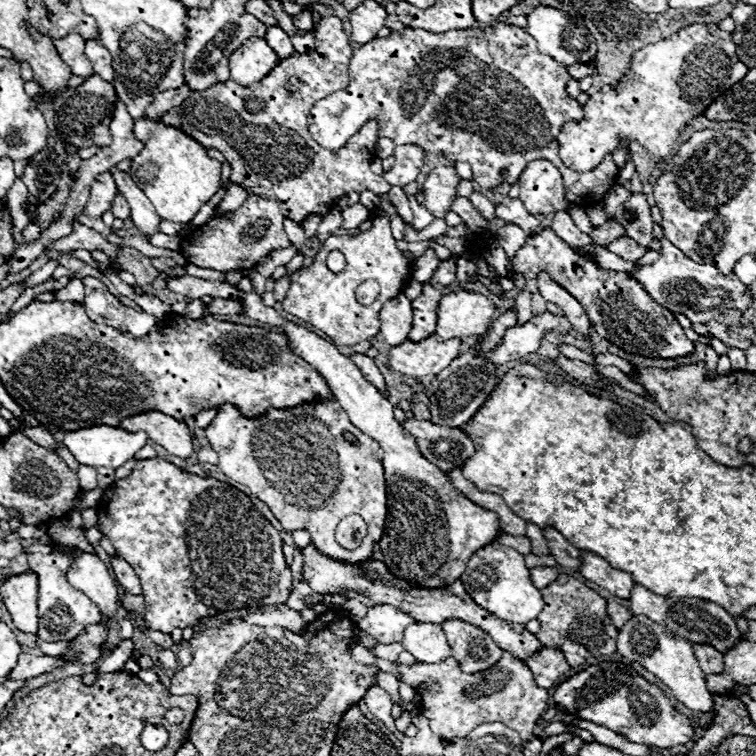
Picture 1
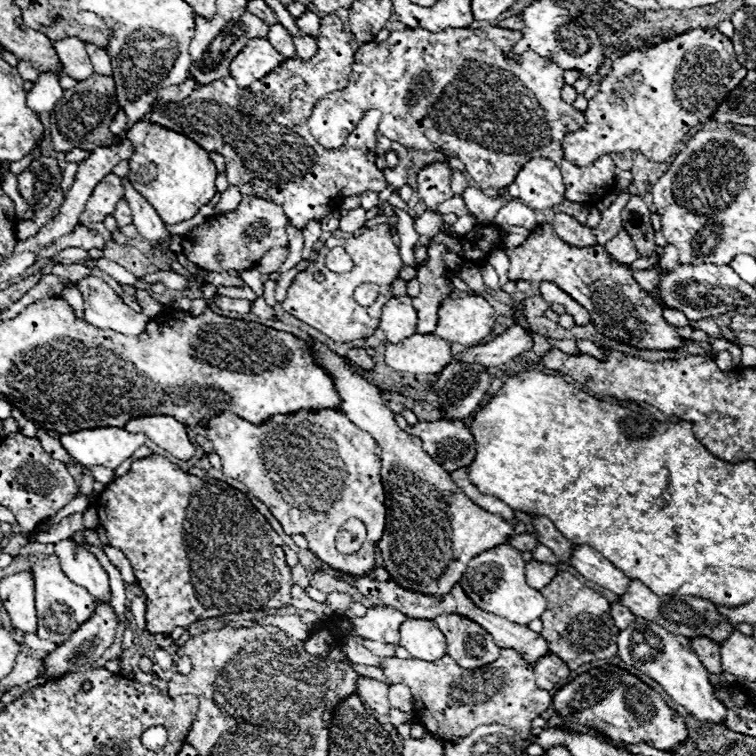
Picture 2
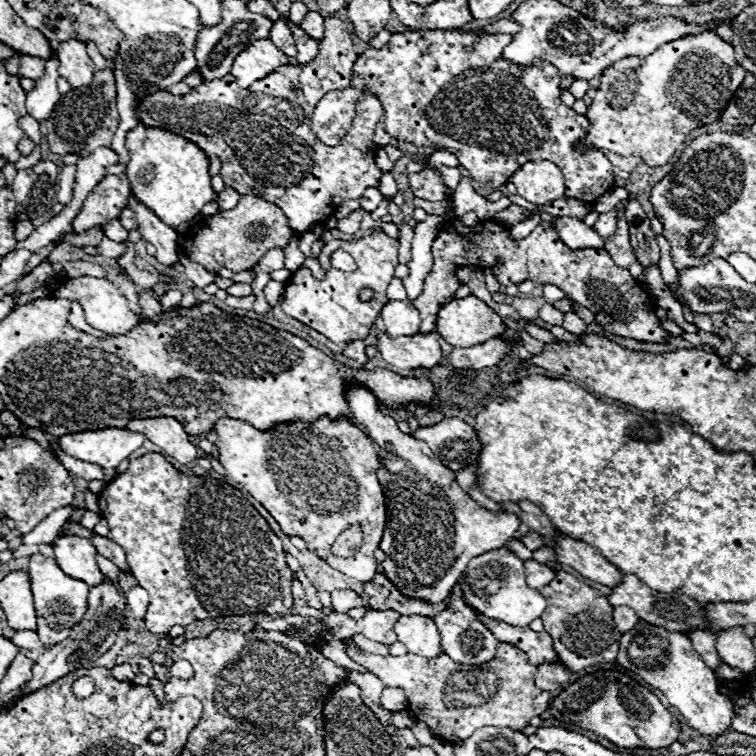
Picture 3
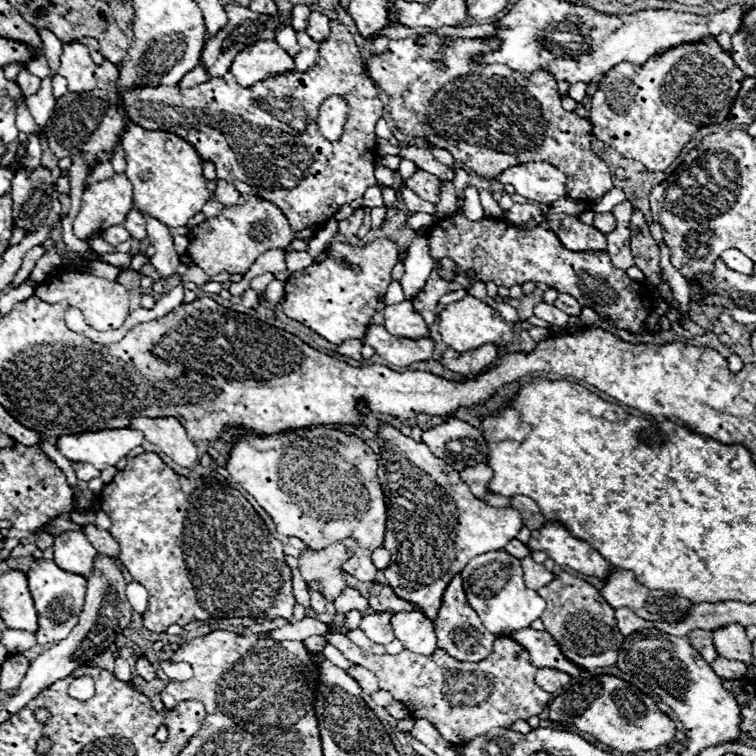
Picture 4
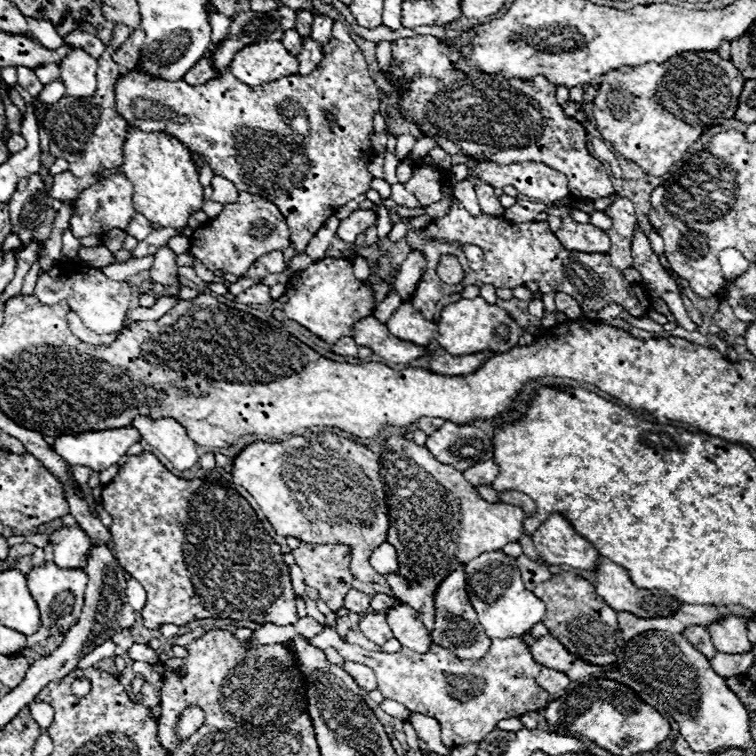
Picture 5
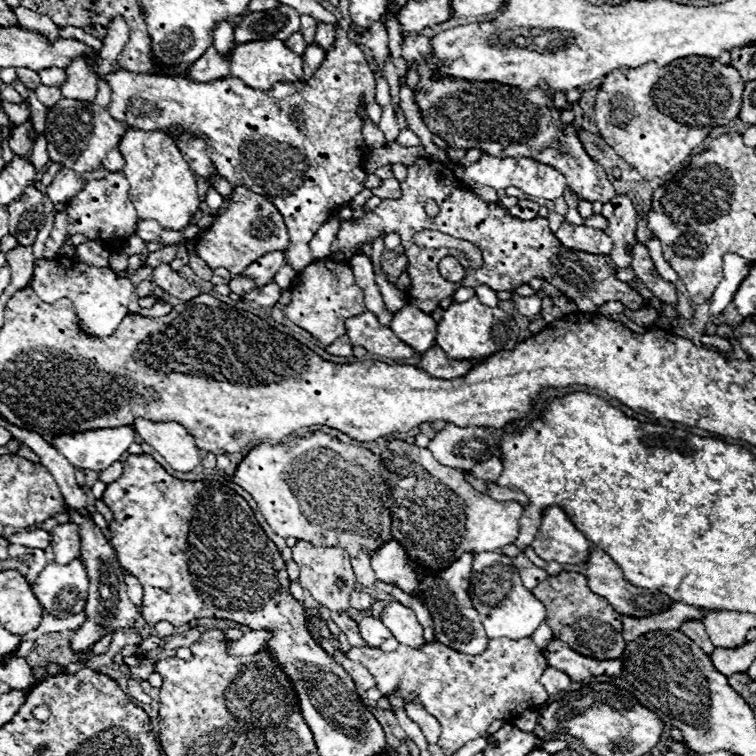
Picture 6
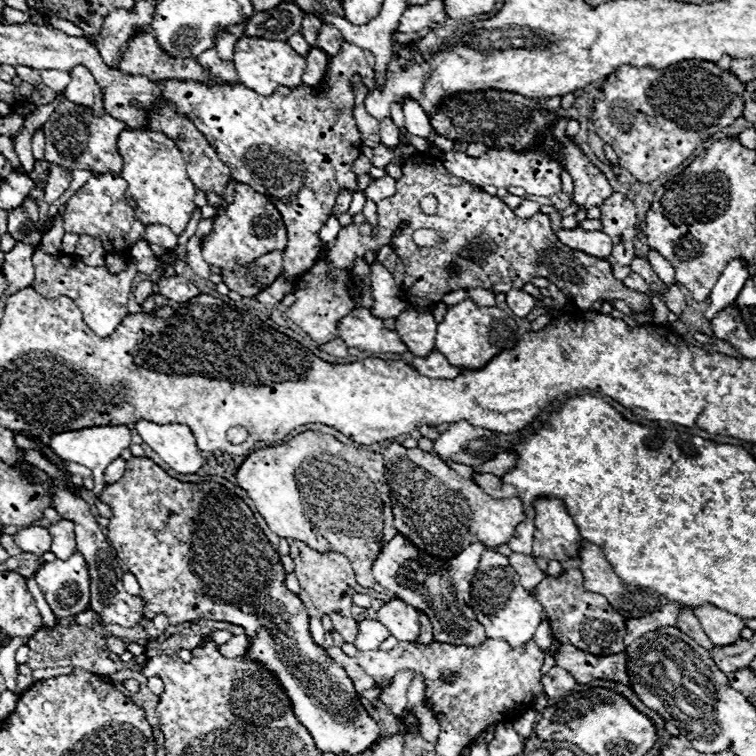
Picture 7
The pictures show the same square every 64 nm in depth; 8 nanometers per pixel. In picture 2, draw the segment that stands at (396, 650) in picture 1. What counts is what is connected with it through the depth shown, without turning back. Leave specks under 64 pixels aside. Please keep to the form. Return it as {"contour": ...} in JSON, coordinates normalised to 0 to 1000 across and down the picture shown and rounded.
{"contour":[[[479,847],[479,852],[497,868],[519,868],[524,860],[524,852],[505,852],[505,849],[495,849],[495,847]]]}

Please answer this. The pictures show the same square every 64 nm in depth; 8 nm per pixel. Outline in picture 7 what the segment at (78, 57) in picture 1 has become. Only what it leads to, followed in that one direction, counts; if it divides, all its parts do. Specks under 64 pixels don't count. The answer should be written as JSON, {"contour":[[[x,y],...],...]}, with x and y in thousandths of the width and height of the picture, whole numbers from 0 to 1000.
{"contour":[[[101,87],[93,95],[93,101],[95,101],[95,106],[87,114],[87,119],[85,119],[87,130],[93,135],[103,138],[103,140],[119,143],[127,153],[135,153],[138,151],[135,124],[132,124],[132,116],[130,116],[124,101],[119,98],[119,93],[114,93],[111,87]]]}

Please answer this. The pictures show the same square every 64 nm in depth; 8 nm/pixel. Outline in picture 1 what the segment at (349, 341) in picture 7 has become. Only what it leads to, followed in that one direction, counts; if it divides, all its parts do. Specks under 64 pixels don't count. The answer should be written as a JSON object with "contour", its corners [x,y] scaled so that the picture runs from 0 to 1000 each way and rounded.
{"contour":[[[571,444],[556,452],[532,452],[519,458],[513,466],[516,487],[542,497],[577,497],[582,495],[603,471],[608,450],[579,452]]]}

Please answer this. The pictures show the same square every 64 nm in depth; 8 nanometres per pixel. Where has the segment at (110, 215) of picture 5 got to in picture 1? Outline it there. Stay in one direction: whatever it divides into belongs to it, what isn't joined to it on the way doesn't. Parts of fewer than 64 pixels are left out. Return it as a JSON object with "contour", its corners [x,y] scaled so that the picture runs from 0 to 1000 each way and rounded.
{"contour":[[[135,230],[135,235],[130,235],[130,241],[124,241],[124,246],[119,251],[114,286],[132,288],[140,278],[148,275],[148,265],[153,262],[153,257],[156,257],[156,246],[153,246],[148,230]]]}

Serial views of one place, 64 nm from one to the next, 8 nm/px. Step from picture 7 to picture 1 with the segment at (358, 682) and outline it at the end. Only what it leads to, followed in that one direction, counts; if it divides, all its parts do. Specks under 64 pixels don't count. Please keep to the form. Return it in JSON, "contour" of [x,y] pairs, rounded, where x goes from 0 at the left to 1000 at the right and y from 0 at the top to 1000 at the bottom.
{"contour":[[[500,905],[489,907],[489,910],[484,913],[484,918],[481,918],[481,929],[484,929],[487,939],[489,939],[500,952],[505,952],[505,955],[511,958],[511,963],[524,966],[521,952],[519,952],[519,947],[516,947],[516,939],[519,939],[521,929],[519,929],[516,918],[513,918],[508,910],[503,910]]]}

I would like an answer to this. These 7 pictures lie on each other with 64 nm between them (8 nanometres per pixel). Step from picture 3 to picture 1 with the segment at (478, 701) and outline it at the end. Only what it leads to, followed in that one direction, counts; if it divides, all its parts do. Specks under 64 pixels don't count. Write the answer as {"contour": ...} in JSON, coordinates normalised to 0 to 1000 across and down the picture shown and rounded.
{"contour":[[[667,862],[661,876],[648,886],[638,886],[630,892],[616,892],[608,886],[606,876],[595,868],[579,878],[550,876],[545,881],[534,881],[521,876],[529,889],[529,902],[545,907],[556,921],[556,944],[566,950],[569,966],[587,979],[614,976],[632,958],[661,955],[688,971],[696,981],[706,976],[706,960],[714,944],[725,937],[728,921],[725,913],[717,913],[706,905],[704,886],[693,878],[693,873],[683,870],[675,862]]]}

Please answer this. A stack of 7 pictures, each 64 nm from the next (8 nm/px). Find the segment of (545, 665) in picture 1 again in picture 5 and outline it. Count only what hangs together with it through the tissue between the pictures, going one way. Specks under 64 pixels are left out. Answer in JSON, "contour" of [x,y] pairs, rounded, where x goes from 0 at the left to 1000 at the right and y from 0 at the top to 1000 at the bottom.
{"contour":[[[717,884],[717,892],[712,892],[712,905],[728,918],[728,921],[743,921],[754,905],[754,897],[738,886]]]}

